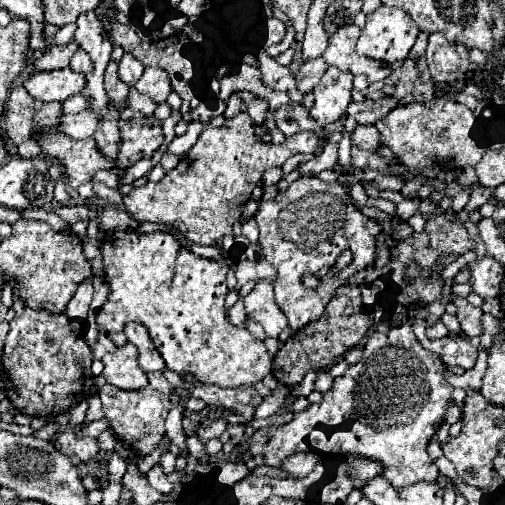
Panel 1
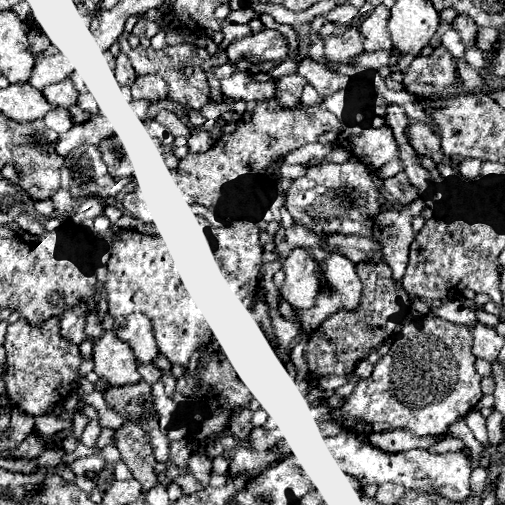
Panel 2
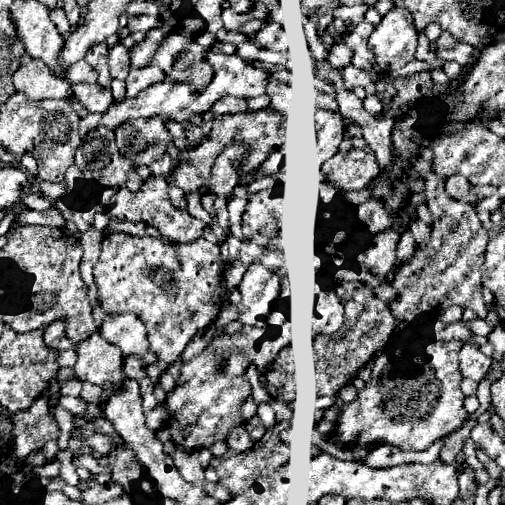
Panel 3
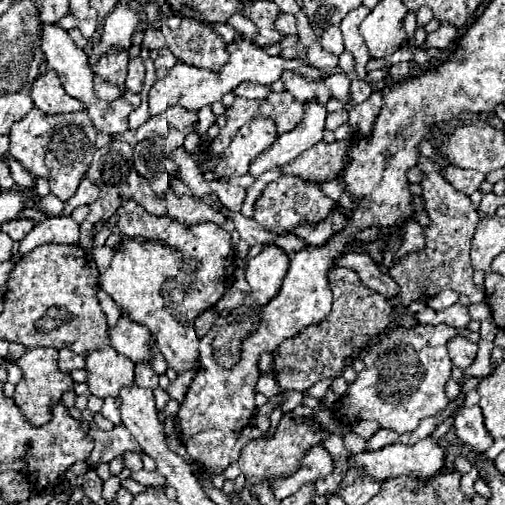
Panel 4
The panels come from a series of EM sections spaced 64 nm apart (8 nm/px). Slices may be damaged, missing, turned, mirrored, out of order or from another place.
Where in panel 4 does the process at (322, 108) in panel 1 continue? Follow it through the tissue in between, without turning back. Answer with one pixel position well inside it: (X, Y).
(310, 132)

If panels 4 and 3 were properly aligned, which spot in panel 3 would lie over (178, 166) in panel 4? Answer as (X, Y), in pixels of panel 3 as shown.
(164, 181)

